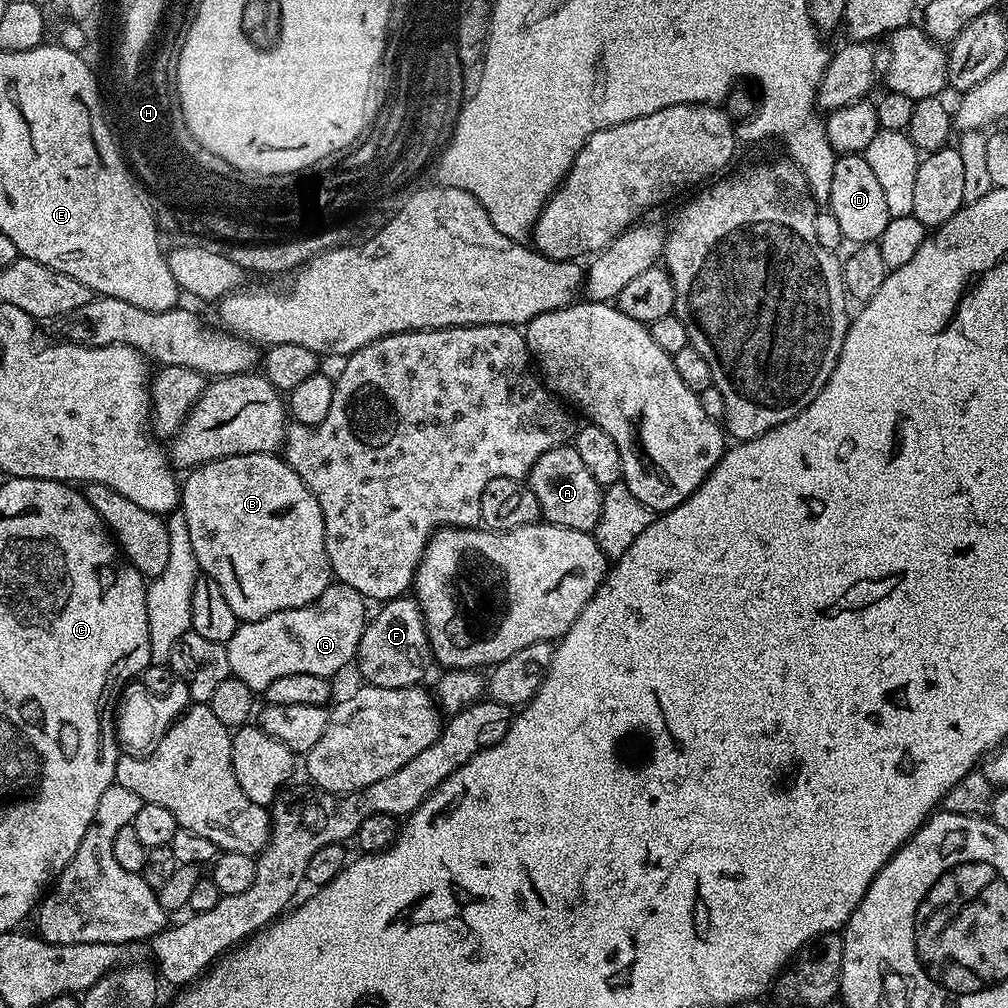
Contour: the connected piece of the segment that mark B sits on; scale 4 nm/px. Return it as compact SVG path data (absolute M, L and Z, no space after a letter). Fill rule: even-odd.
M259 452L258 454L227 456L221 460L212 460L209 464L200 464L185 476L188 477L183 477L182 480L179 511L183 512L186 518L186 530L190 530L190 542L194 545L194 558L200 563L201 573L214 578L214 582L218 582L222 595L226 597L226 602L230 602L230 610L234 610L237 621L261 620L275 612L294 610L312 604L326 591L328 585L333 583L332 567L326 554L322 510L318 506L314 494L310 494L310 490L302 482L302 478L298 478L298 474L294 474L292 467L279 455Z

